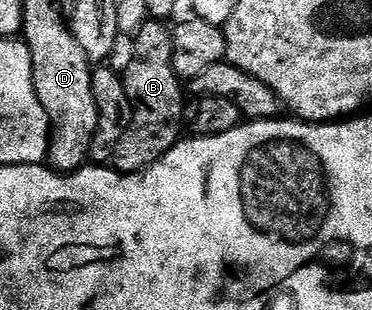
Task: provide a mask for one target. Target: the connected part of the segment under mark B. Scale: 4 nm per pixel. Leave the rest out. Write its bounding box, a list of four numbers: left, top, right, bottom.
[113,20,188,174]

